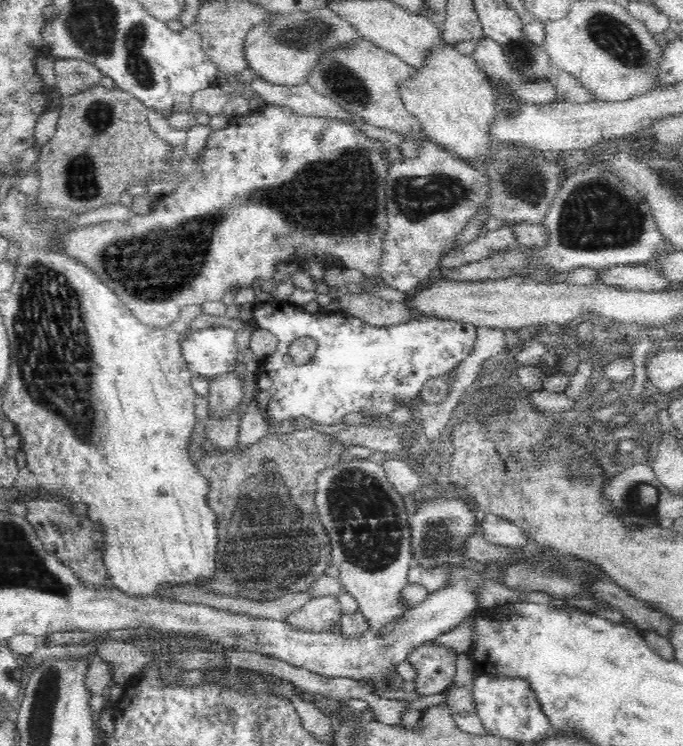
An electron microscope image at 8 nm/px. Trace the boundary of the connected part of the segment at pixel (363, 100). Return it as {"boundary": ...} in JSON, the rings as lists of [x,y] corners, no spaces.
{"boundary":[[[365,39],[350,48],[328,52],[318,63],[308,85],[322,96],[330,98],[346,112],[358,114],[376,128],[400,134],[406,141],[418,140],[420,144],[426,141],[422,123],[407,111],[400,91],[401,85],[412,81],[416,72],[398,55],[390,54]]]}

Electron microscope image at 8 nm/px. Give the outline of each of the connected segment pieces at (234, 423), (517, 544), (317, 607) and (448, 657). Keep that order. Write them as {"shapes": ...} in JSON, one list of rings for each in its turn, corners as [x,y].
{"shapes":[[[[234,412],[227,420],[220,423],[210,419],[206,421],[207,442],[211,443],[219,453],[226,455],[237,446],[240,426],[238,412]]],[[[489,513],[485,523],[480,525],[483,525],[484,537],[491,544],[521,550],[529,543],[526,531],[503,516]]],[[[338,595],[311,598],[298,612],[288,616],[288,623],[308,632],[331,632],[341,622],[342,605]]],[[[424,642],[414,648],[408,656],[408,662],[418,670],[416,692],[420,695],[432,695],[446,690],[457,669],[456,651],[446,646],[432,646]]]]}

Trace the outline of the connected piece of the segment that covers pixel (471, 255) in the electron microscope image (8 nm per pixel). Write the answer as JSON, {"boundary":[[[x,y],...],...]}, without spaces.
{"boundary":[[[504,223],[502,228],[489,231],[482,230],[472,244],[468,244],[462,252],[453,252],[449,249],[440,258],[439,266],[455,267],[467,262],[482,261],[488,258],[492,251],[517,246],[516,231],[510,223]]]}

